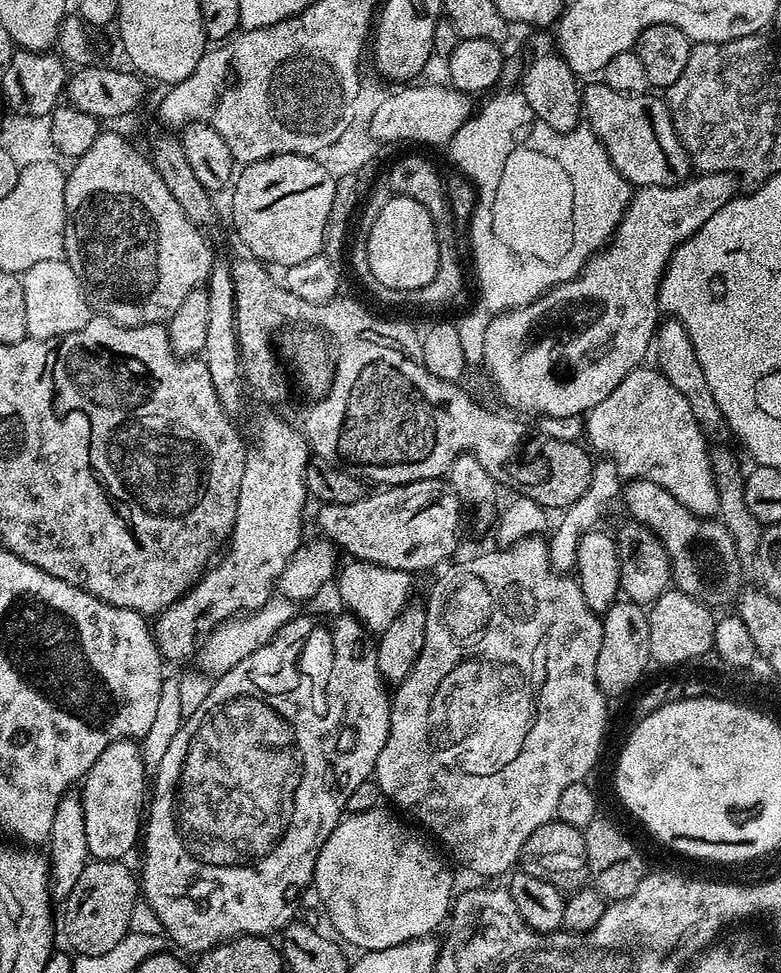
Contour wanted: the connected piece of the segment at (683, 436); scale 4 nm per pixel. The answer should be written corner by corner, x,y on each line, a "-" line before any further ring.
635,368
598,406
589,410
586,440
593,449
608,448
610,460
619,466
640,464
647,480
658,482
694,515
705,518
717,515
718,486
712,472
710,447
704,441
706,434
694,418
690,402
670,386
659,368

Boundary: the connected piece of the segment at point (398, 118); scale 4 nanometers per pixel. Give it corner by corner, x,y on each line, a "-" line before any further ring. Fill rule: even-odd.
420,84
415,86
404,86
401,92
388,96
372,112
372,117
367,117
369,133
372,139
384,144
396,144
399,140
417,140
420,144
444,144
447,145
454,138
454,134
468,121
468,117
474,111
474,104
471,104
469,97
463,92
456,91
451,86
440,84

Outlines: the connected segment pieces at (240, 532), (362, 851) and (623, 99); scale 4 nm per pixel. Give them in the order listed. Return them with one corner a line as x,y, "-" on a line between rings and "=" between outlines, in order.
264,416
260,420
260,425
256,428
256,449
249,451
244,457
244,473
242,474
242,486
238,490
238,506
236,507
236,517
234,518
234,526
232,527
232,535
227,541
226,547
219,553
218,559
209,564
204,570
204,575
180,597
179,600
165,608
163,612
159,613
154,620
154,635
156,637
156,645
160,648
160,654
165,661
172,662
172,660
180,660
183,656
188,656
197,651
198,645
202,638
207,637
212,629
224,623
225,620
231,620
241,614
258,611
263,604
271,600
274,595
274,585
279,581
282,570
292,560
292,555
300,549
302,537
300,535
304,532
304,503
309,503
310,497
308,495
308,487
304,485
304,475
306,474
306,466
310,459
310,449
305,436
300,431
295,423
283,420
280,416
=
382,806
371,808
368,811
354,812
341,817
334,830
324,840
324,844
317,852
315,860
315,874
313,876
312,888
315,889
333,928
350,944
360,947
361,951
376,951
388,949
390,946
400,945
404,941
412,939
423,939
432,934
451,911
454,900
454,880
451,872
443,860
432,850
431,846
412,828
402,824
392,813
383,809
=
588,82
582,88
582,116
602,142
618,174
622,174
629,184
636,188
665,188
689,179
692,161
688,159
680,135
674,130
672,116
663,99
655,100
652,94
618,94
618,90
610,90
610,86
602,82

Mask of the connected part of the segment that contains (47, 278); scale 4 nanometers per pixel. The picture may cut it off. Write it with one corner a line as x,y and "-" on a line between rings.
67,260
34,262
22,274
22,291
26,302
26,330
34,340
59,340
60,337
86,326
90,318
90,301
78,274

